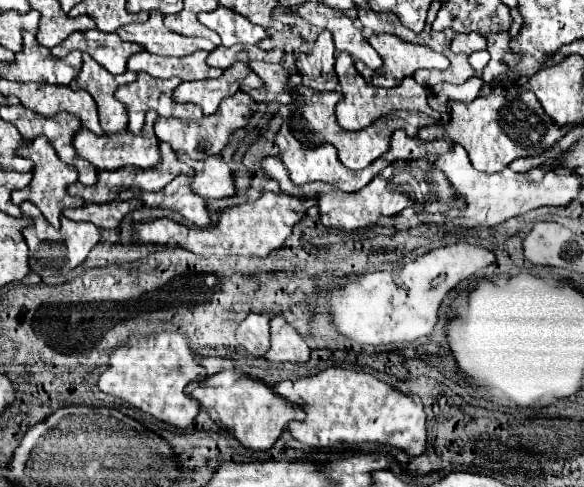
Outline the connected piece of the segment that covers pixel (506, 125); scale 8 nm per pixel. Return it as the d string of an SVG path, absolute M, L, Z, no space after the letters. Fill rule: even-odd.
M495 91L489 97L477 97L469 105L459 105L447 123L447 137L465 147L477 171L499 173L519 157L535 157L551 149L565 133L543 111L539 99L531 93ZM465 109L465 111L461 111Z

